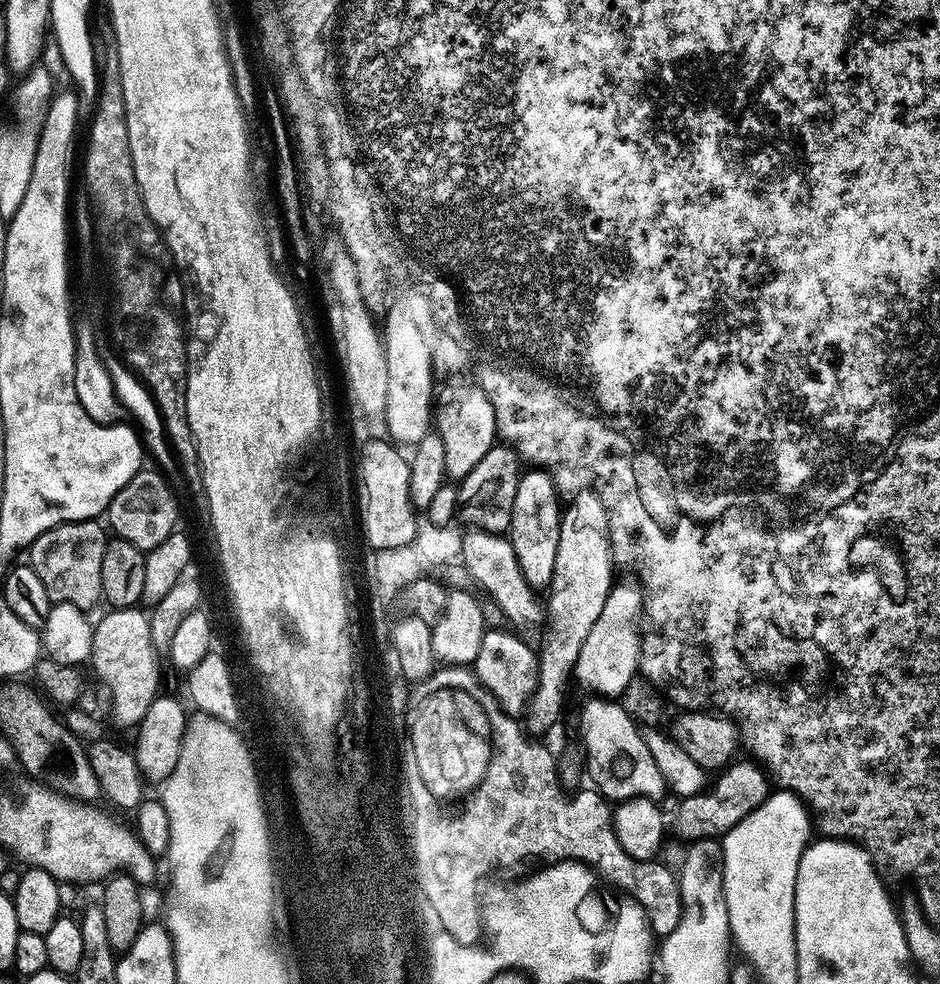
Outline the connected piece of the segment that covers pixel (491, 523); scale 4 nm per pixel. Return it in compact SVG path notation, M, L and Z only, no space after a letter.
M497 442L470 474L459 481L460 507L459 519L469 520L473 529L481 532L504 534L512 527L512 511L514 510L514 494L518 494L518 482L522 475L522 461L516 449L504 442Z

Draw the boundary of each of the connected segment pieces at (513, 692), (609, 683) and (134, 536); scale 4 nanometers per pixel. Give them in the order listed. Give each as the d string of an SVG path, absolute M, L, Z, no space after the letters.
M485 631L482 646L478 650L474 671L484 689L500 703L500 711L508 716L520 718L527 713L532 696L536 693L538 656L534 648L531 648L526 641L516 637L519 635L515 631L507 631Z
M624 580L621 582L613 583L610 594L606 598L606 606L602 606L602 614L598 614L598 622L594 622L594 626L590 630L590 634L586 634L586 642L582 642L582 650L578 650L578 662L574 669L574 680L581 684L584 688L589 688L589 693L595 694L600 698L620 698L620 695L627 690L632 684L632 679L638 676L640 672L640 645L642 641L642 617L644 616L644 594L639 583Z
M141 470L108 503L106 524L111 531L112 528L116 531L113 533L119 539L130 542L146 554L154 546L158 546L158 542L166 542L171 532L177 531L176 496L172 493L171 486L158 473Z

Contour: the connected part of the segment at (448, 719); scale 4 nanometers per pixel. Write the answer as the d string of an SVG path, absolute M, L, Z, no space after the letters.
M434 686L422 688L408 700L410 755L418 762L418 771L434 798L466 798L487 777L492 756L498 756L490 710L480 694L462 686L446 686L442 690L434 690Z

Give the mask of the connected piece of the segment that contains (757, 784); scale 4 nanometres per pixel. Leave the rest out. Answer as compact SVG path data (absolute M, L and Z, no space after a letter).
M737 759L717 775L721 776L713 782L712 788L705 787L679 801L680 805L676 808L676 832L684 842L722 838L731 828L738 826L746 814L758 810L758 806L766 802L770 795L769 773L759 763L748 760Z

